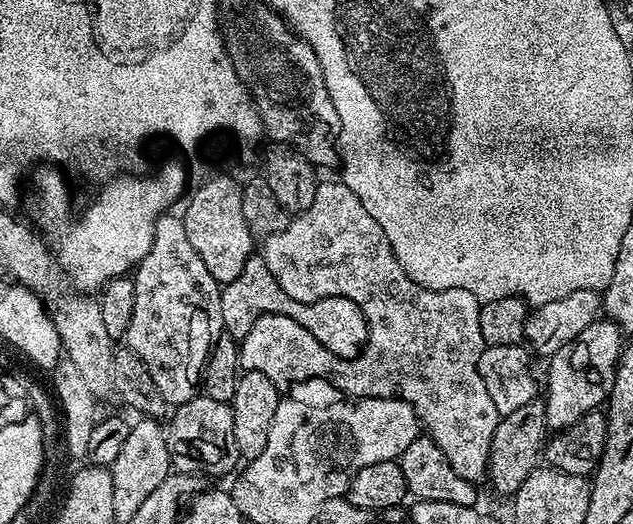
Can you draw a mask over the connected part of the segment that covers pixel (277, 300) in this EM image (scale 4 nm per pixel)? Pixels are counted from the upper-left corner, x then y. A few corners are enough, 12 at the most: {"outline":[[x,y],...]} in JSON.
{"outline":[[259,254],[222,285],[223,332],[237,342],[257,318],[305,326],[324,353],[352,360],[367,319],[340,296],[285,294]]}

